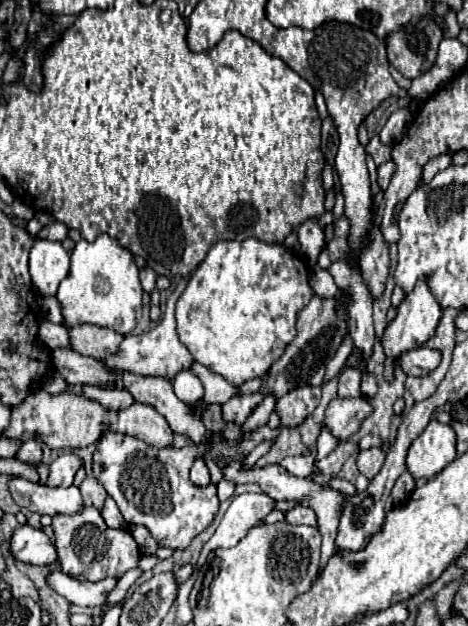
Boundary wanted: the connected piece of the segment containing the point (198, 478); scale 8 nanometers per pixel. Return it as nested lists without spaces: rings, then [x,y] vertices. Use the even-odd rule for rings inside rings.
[[[196,458],[194,460],[194,466],[190,470],[190,480],[196,486],[208,486],[210,484],[210,472],[208,472],[208,466],[206,466],[204,458]]]

